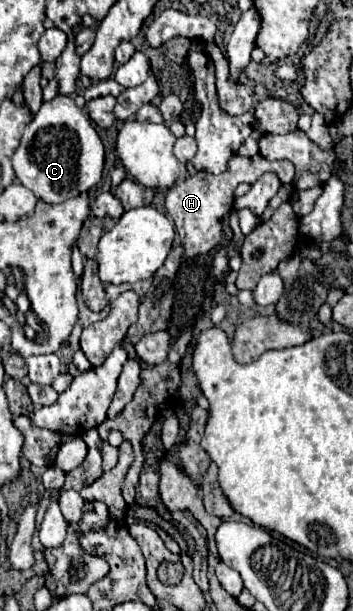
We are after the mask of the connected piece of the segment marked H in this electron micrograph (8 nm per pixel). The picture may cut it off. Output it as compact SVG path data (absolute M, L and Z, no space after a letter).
M259 154L253 158L233 156L229 160L229 168L223 174L215 176L215 174L207 174L207 172L197 172L195 176L189 176L183 182L177 182L173 188L167 190L165 208L175 220L175 230L179 234L181 246L185 248L185 258L195 258L199 254L207 254L211 248L215 248L219 244L219 240L221 240L221 218L233 210L233 192L235 192L237 184L255 182L265 172L277 174L281 184L291 184L295 168L289 160L269 162L269 160L261 158Z

